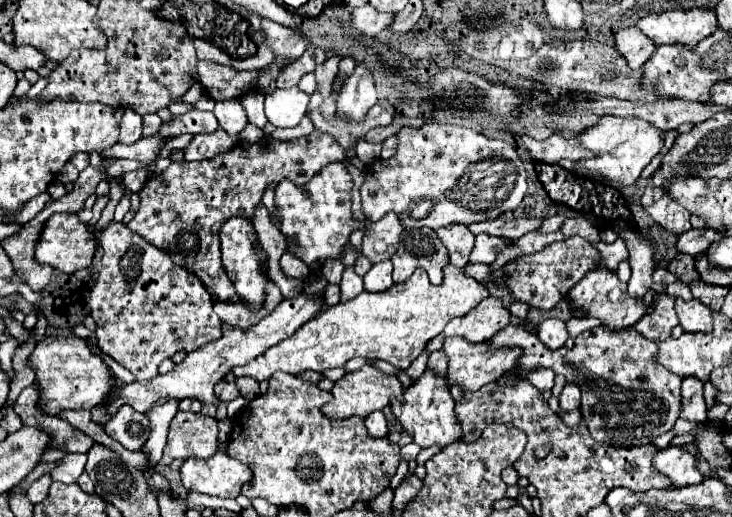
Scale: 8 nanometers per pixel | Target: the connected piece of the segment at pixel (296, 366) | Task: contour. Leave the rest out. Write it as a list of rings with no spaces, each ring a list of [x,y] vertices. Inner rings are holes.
[[[447,264],[443,272],[445,272],[445,276],[443,276],[441,286],[433,286],[427,278],[427,272],[417,268],[409,280],[405,280],[401,284],[393,284],[385,292],[379,292],[379,294],[361,292],[353,300],[339,302],[339,304],[327,308],[325,312],[321,312],[315,320],[311,320],[311,324],[305,324],[303,328],[299,328],[299,332],[295,332],[295,336],[287,338],[283,344],[269,348],[263,356],[247,362],[245,366],[231,368],[231,372],[235,378],[251,376],[257,382],[263,382],[263,380],[269,380],[277,370],[283,370],[289,374],[301,374],[307,370],[325,372],[329,368],[343,366],[345,362],[349,362],[353,358],[379,358],[379,360],[393,364],[399,370],[407,370],[411,366],[411,362],[425,350],[427,342],[443,332],[443,328],[447,326],[449,320],[453,320],[457,316],[465,316],[469,310],[473,310],[481,300],[485,300],[489,296],[487,286],[477,282],[475,278],[467,276],[463,272],[463,268],[455,268],[453,264]]]

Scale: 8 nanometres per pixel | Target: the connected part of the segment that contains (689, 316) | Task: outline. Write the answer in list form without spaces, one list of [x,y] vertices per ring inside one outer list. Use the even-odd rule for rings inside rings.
[[[675,300],[675,310],[679,316],[679,324],[683,326],[685,332],[711,332],[713,328],[713,318],[711,310],[699,302],[699,300]]]

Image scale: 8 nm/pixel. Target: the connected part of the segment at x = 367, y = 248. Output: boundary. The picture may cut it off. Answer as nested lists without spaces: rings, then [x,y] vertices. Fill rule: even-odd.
[[[387,212],[379,222],[367,226],[363,234],[363,256],[373,264],[381,260],[389,260],[399,248],[399,236],[403,226],[395,212]]]

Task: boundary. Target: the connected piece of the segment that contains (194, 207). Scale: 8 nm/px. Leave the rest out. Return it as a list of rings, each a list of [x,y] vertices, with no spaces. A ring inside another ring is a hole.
[[[317,130],[317,138],[281,142],[263,138],[259,144],[239,142],[233,150],[201,162],[171,164],[155,178],[149,178],[139,192],[141,206],[127,224],[153,246],[165,250],[175,264],[187,268],[205,284],[205,288],[223,302],[235,302],[235,288],[221,266],[219,228],[227,216],[251,216],[261,202],[263,190],[271,182],[291,180],[297,186],[307,184],[323,166],[345,160],[345,150],[333,136]]]

